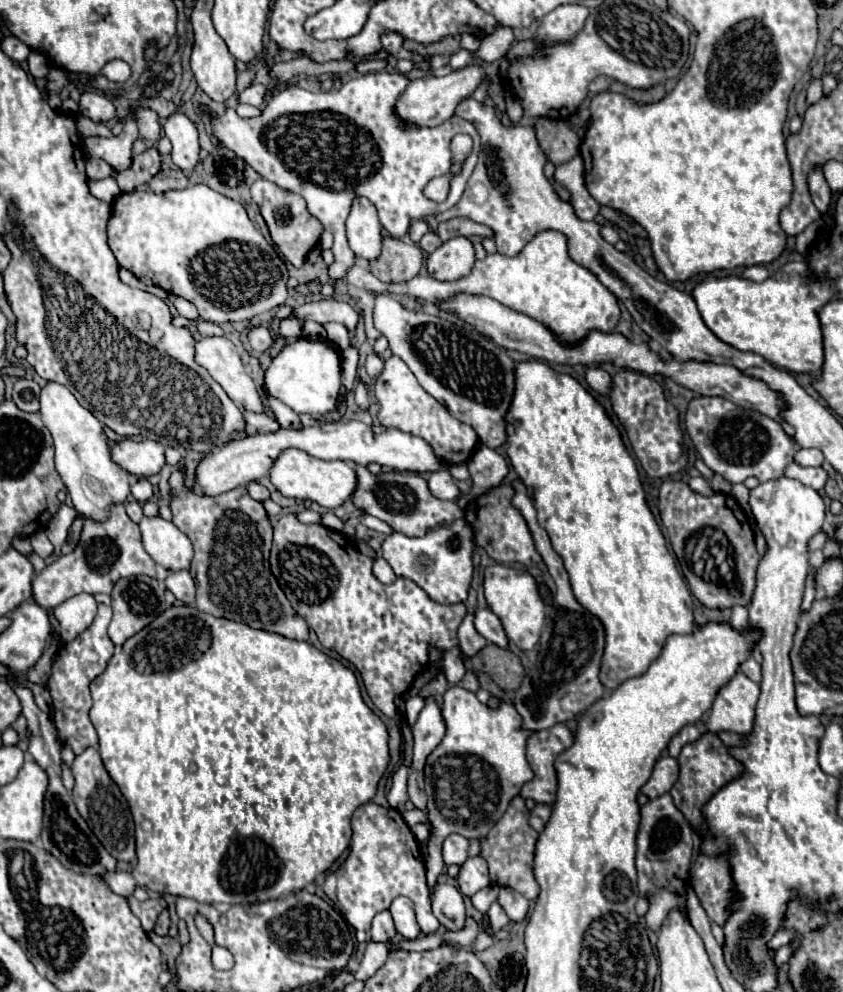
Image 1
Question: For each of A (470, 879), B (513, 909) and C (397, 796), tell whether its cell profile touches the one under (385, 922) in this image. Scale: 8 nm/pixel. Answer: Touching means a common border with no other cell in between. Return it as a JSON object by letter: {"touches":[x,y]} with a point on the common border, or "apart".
{"A":"apart","B":"apart","C":"apart"}

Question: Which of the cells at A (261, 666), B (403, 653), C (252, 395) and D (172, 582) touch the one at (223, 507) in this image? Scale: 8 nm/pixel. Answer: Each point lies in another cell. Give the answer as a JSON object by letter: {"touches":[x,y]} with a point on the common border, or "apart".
{"A":{"touches":[249,625]},"B":{"touches":[278,582]},"C":"apart","D":{"touches":[195,586]}}

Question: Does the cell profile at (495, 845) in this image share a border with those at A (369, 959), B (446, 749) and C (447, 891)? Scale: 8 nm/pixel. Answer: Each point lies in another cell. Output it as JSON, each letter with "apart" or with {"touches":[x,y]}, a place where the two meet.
{"A":"apart","B":{"touches":[500,818]},"C":"apart"}

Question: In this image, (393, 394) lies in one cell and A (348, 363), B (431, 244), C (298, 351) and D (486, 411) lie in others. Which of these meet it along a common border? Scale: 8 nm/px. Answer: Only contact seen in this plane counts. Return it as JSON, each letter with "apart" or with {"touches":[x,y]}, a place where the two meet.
{"A":"apart","B":"apart","C":"apart","D":{"touches":[437,399]}}

